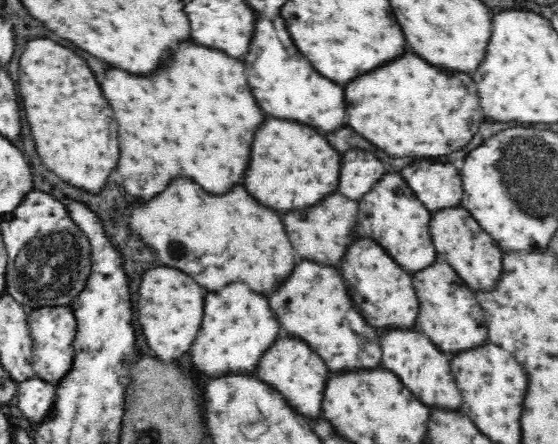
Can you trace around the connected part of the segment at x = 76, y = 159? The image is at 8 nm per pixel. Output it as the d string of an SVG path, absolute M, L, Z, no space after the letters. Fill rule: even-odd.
M34 39L20 57L18 93L44 165L70 185L98 193L118 163L118 127L86 61L56 41Z

